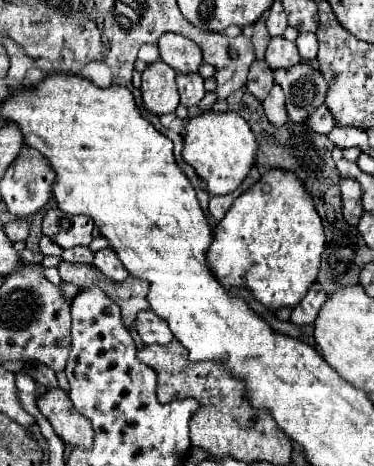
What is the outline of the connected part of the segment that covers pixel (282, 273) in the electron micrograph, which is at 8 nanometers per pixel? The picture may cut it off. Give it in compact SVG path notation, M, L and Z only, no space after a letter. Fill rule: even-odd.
M270 169L260 177L260 181L256 181L246 193L242 193L232 203L224 219L216 225L208 259L212 273L216 273L216 277L224 285L228 285L228 289L248 287L254 297L268 309L278 309L294 307L304 297L304 291L308 291L308 287L318 275L322 249L324 227L318 211L314 209L312 195L304 189L302 181L294 173L284 169Z

